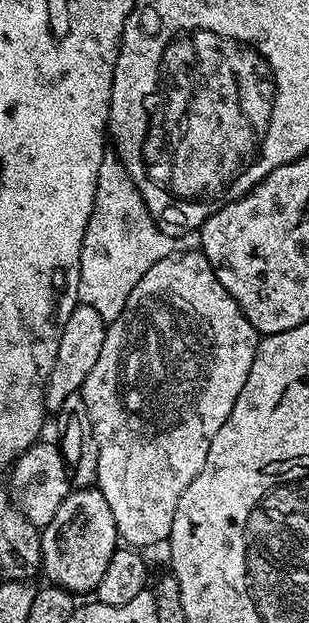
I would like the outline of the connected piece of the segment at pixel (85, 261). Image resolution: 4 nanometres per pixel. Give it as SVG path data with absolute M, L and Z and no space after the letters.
M107 150L100 162L100 174L96 178L96 198L92 206L90 221L84 234L84 242L80 250L80 282L78 283L78 298L81 303L92 306L96 314L106 321L115 320L124 310L128 302L128 294L140 282L140 278L160 258L168 258L176 251L176 244L169 231L158 226L145 228L142 224L151 223L150 212L144 206L144 198L134 189L134 183L125 166L113 151Z

